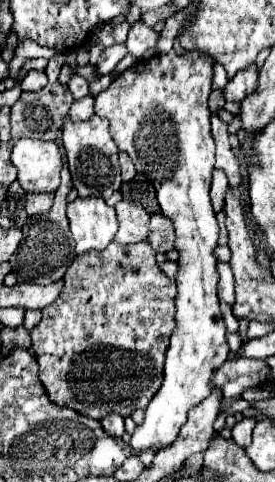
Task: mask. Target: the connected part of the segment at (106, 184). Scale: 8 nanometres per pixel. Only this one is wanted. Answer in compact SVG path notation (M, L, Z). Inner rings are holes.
M94 115L86 121L72 121L70 117L66 117L62 127L62 143L66 147L68 167L80 197L108 199L114 191L120 189L122 179L120 179L120 165L118 165L118 147L108 131L106 119Z

